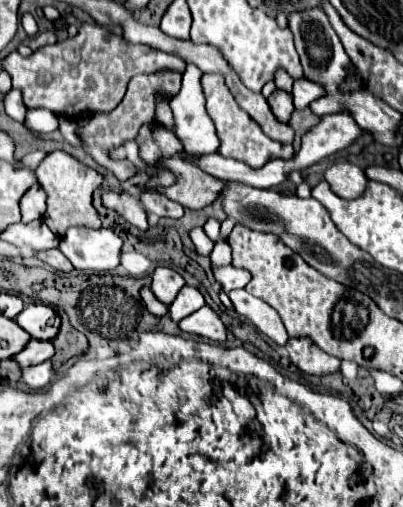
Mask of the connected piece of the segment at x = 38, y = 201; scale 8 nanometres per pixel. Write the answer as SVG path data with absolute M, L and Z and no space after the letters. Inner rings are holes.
M39 184L31 186L23 194L23 200L21 200L21 216L23 216L23 222L31 222L35 218L41 218L43 212L45 212L45 200L47 200L47 194L39 188Z

